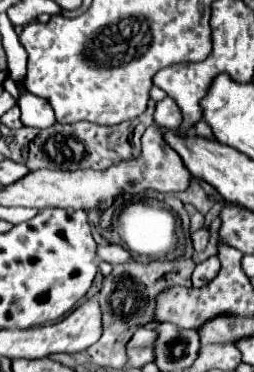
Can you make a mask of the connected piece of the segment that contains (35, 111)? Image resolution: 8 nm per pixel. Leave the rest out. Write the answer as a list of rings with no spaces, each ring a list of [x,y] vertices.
[[[24,81],[18,83],[18,107],[22,111],[22,123],[28,127],[40,127],[46,129],[50,125],[56,123],[54,119],[54,111],[52,107],[48,107],[48,103],[44,103],[44,99],[40,99],[38,95],[32,95]]]

